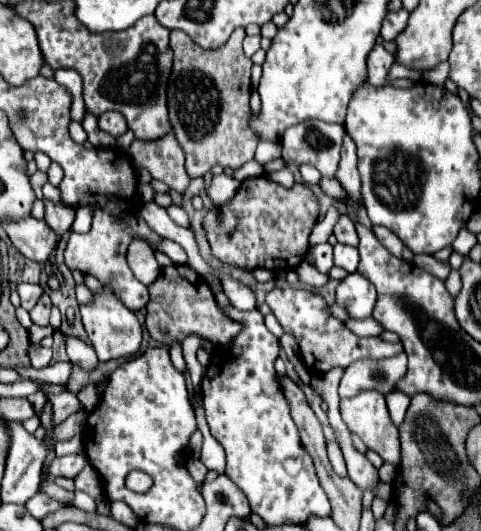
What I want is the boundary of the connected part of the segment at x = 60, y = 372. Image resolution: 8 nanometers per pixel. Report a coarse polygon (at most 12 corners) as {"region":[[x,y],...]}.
{"region":[[57,361],[45,369],[19,367],[27,379],[67,385],[71,361]]}

